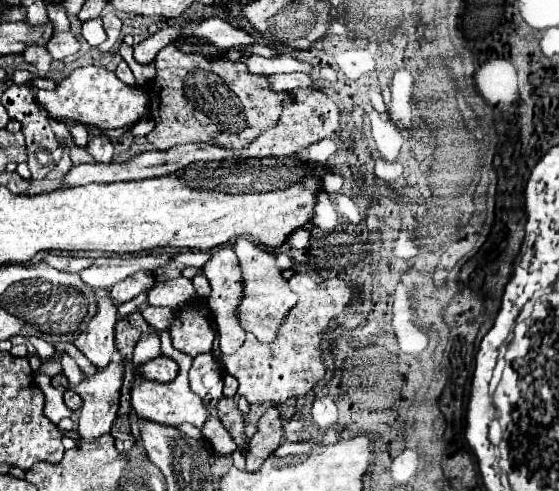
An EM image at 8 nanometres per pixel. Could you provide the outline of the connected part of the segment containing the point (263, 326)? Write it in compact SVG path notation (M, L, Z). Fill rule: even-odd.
M238 237L232 247L234 247L240 267L242 267L242 299L238 303L238 321L240 321L242 329L254 333L258 337L258 341L270 343L270 341L274 341L276 331L278 331L286 311L296 305L296 293L290 291L286 279L274 265L274 253L270 253L268 249L256 245L244 237Z

